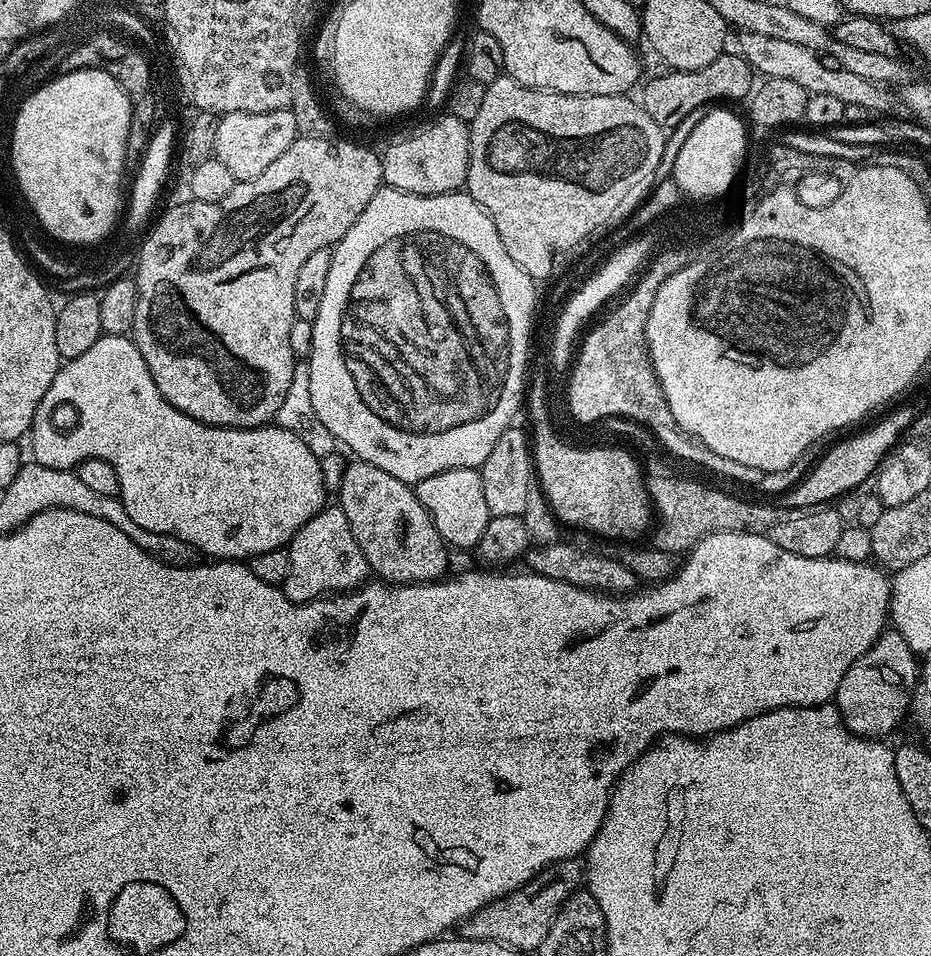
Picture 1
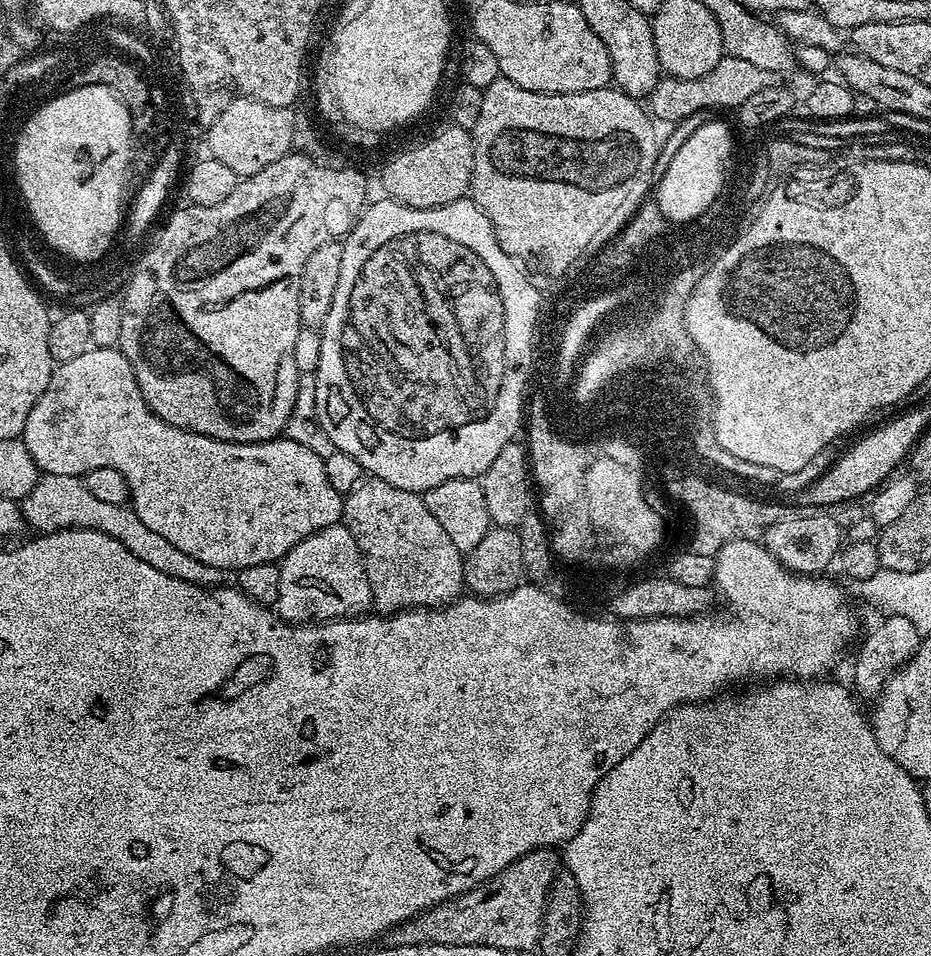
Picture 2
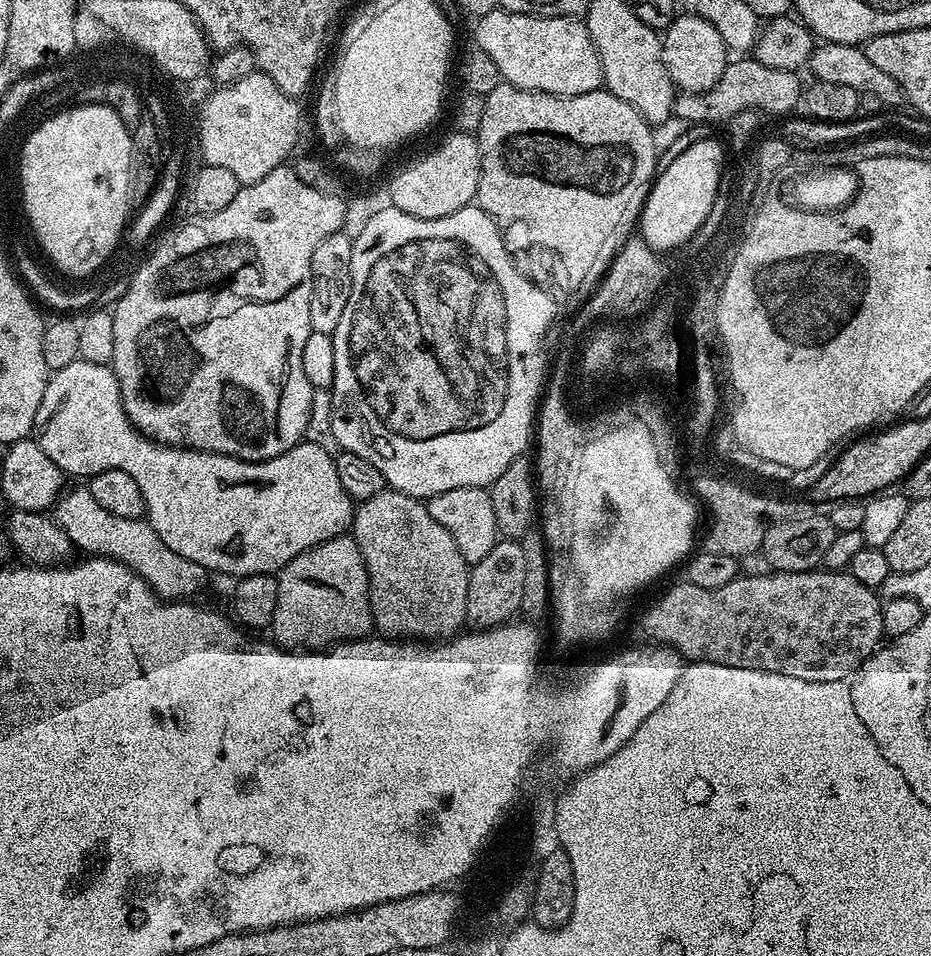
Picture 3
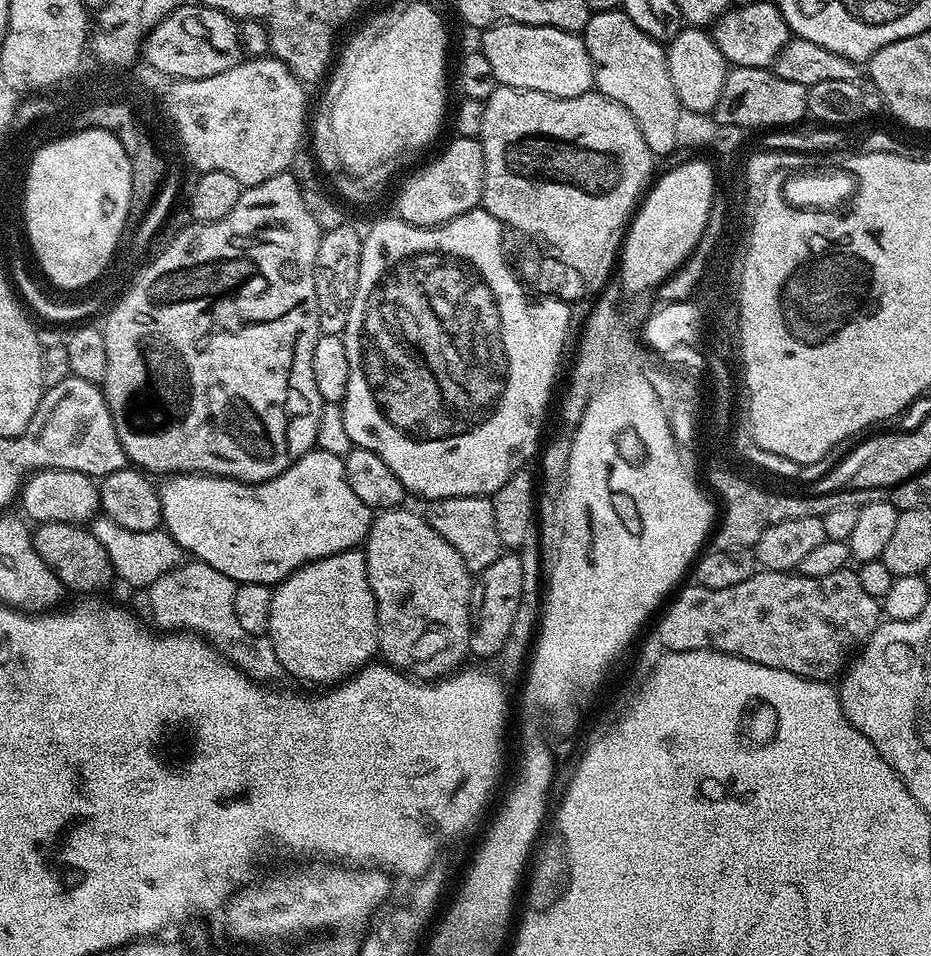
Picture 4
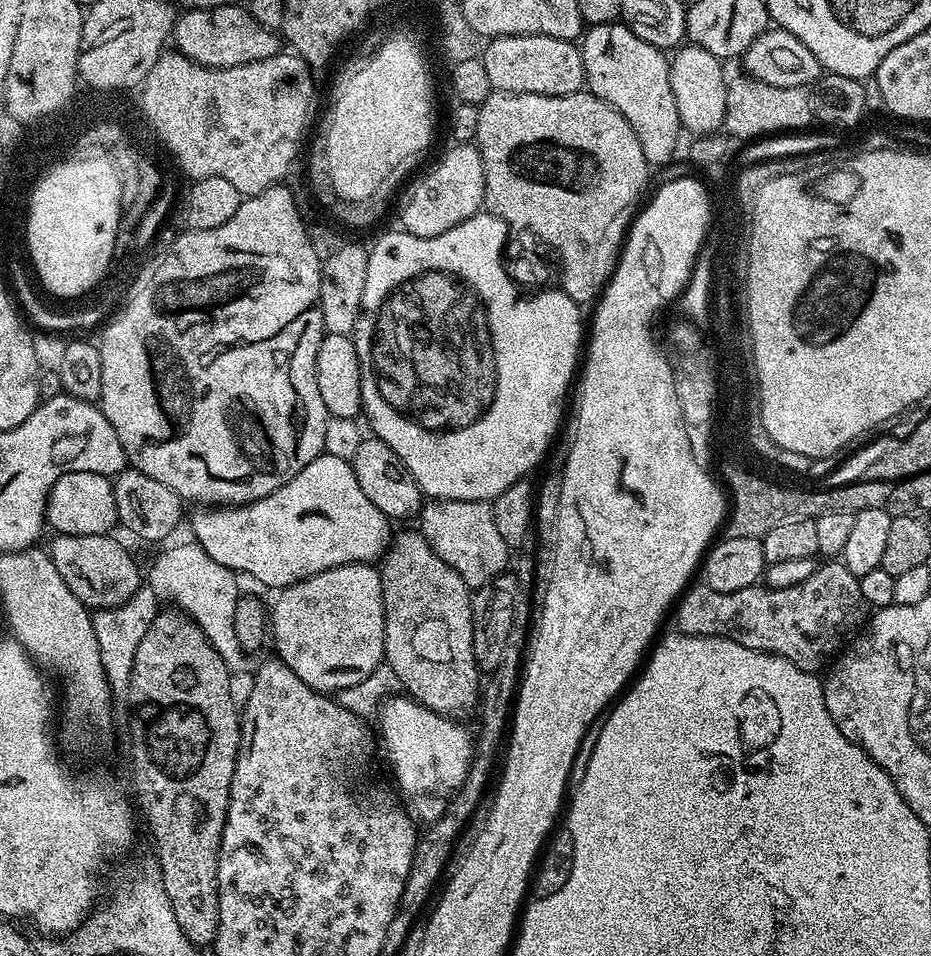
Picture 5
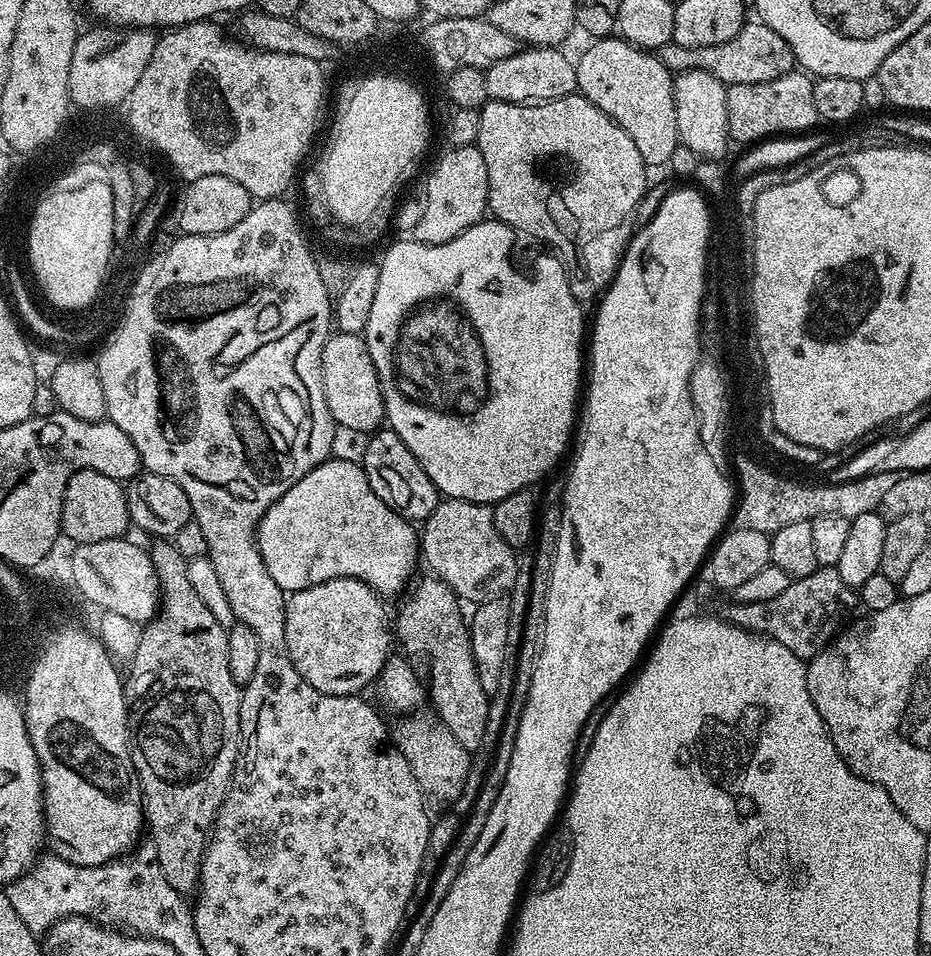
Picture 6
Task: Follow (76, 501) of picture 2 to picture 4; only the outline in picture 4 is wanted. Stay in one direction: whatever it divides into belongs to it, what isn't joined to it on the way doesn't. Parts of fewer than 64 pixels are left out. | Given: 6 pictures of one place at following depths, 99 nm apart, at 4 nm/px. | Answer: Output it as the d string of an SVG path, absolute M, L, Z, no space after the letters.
M100 514L91 521L90 531L94 538L98 538L98 542L102 542L112 563L115 579L125 580L132 588L147 590L163 575L174 571L182 564L182 550L178 542L174 542L172 535L163 527L154 530L126 530L126 526L118 526L118 522Z

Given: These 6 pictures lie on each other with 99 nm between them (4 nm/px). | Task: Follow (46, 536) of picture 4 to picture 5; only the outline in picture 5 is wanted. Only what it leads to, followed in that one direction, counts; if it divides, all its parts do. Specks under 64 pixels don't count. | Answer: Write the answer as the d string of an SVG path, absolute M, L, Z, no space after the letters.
M109 534L53 535L50 555L62 579L89 609L118 607L142 585L136 560Z

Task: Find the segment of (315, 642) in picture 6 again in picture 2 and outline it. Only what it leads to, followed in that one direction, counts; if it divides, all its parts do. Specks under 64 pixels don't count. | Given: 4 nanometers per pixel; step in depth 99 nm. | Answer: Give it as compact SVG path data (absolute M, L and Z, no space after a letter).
M343 522L326 526L298 542L279 561L282 586L274 605L276 615L290 624L346 620L373 611L370 581L354 535Z

